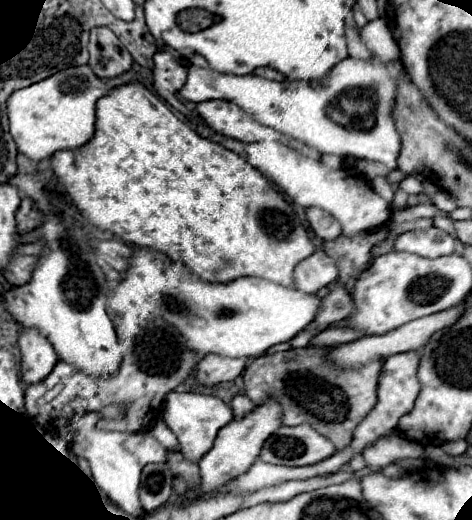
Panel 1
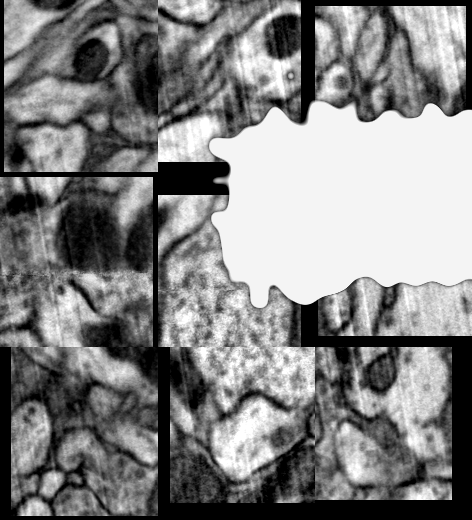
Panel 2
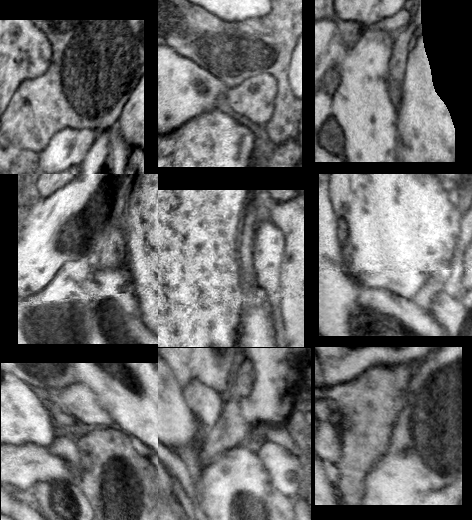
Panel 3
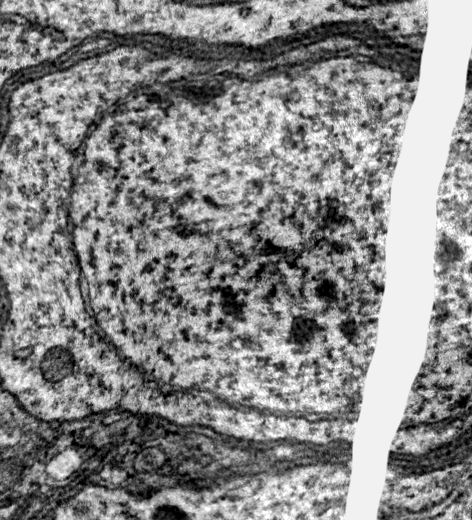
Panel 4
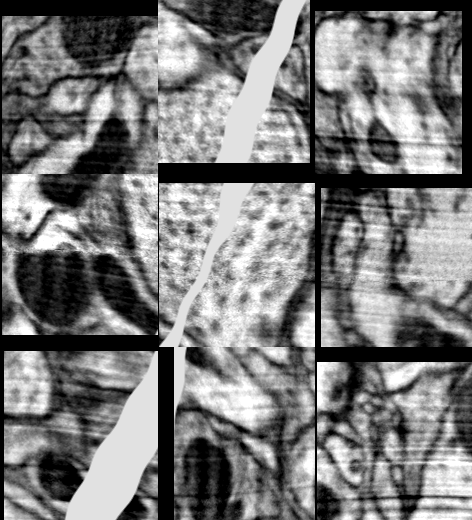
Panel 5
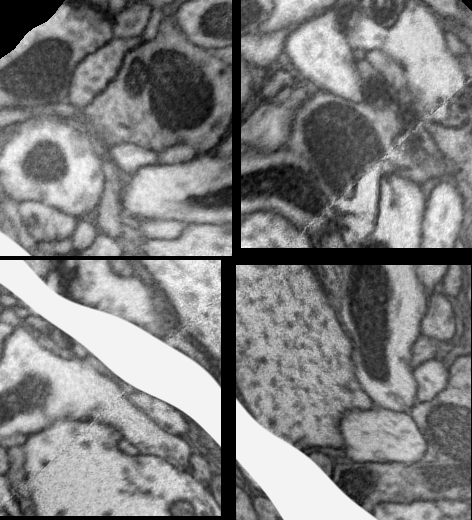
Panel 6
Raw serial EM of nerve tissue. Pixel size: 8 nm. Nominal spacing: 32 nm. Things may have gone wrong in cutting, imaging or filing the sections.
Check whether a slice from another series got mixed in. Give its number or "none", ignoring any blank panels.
4

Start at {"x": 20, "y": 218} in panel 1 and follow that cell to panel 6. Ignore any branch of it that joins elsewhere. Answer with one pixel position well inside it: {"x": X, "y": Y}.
{"x": 423, "y": 348}

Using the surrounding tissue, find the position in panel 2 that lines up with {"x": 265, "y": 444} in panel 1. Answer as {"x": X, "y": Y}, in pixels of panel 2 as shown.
{"x": 80, "y": 78}

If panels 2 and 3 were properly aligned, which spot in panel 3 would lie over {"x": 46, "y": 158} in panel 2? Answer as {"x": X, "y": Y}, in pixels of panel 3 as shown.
{"x": 8, "y": 412}

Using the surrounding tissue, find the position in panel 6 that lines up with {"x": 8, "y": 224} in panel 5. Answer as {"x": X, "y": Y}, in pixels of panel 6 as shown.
{"x": 405, "y": 181}

